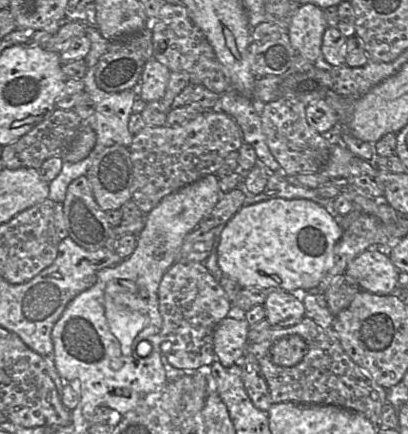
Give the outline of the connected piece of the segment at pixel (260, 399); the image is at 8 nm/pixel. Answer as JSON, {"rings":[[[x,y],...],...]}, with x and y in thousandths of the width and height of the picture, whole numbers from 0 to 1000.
{"rings":[[[600,816],[586,836],[610,915],[630,940],[654,949],[669,926],[632,832],[620,818]]]}

